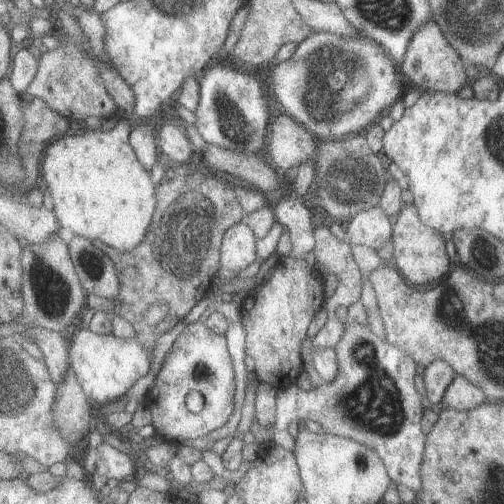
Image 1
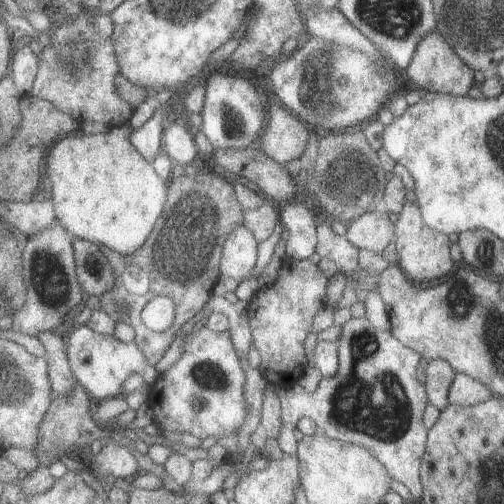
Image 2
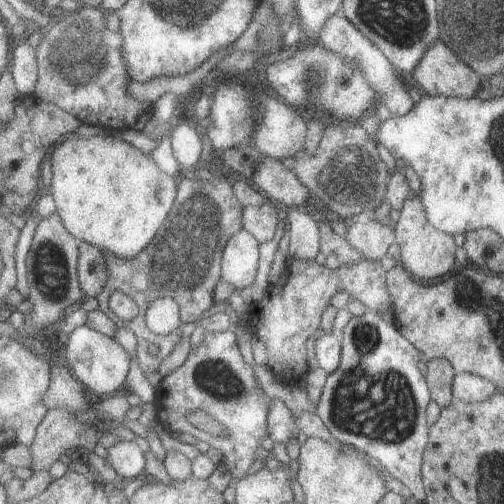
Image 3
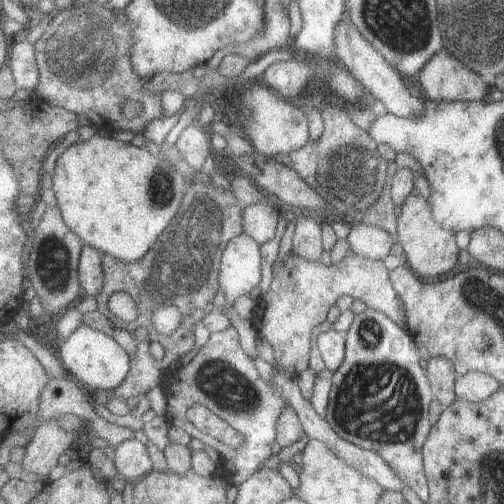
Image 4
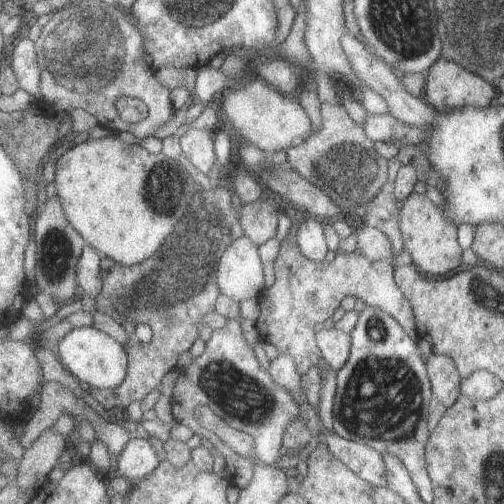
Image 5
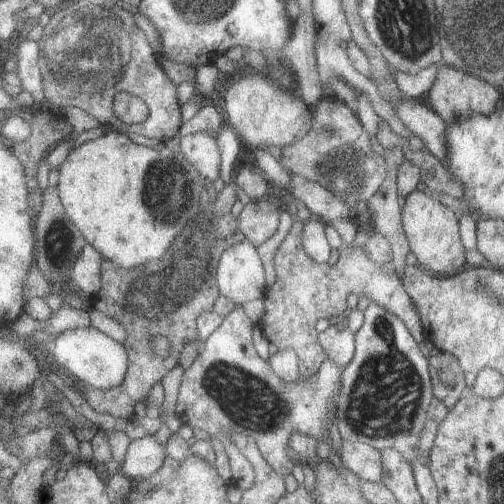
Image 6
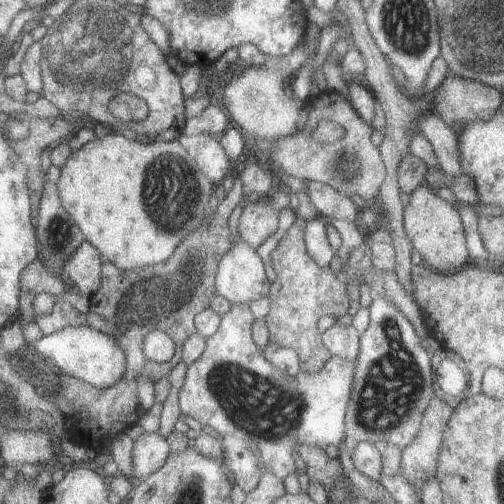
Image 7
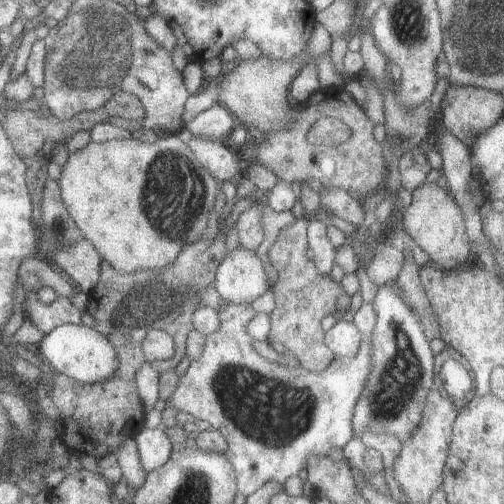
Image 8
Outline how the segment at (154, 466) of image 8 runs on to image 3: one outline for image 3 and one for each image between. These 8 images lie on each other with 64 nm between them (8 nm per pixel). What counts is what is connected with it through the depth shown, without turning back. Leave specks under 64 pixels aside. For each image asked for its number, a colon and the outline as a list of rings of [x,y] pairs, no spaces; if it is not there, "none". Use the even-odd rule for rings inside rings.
3: [[[121,440],[117,444],[111,442],[111,444],[107,444],[107,452],[109,452],[107,460],[113,468],[117,468],[117,472],[123,478],[123,484],[127,484],[129,480],[135,480],[141,474],[145,474],[147,460],[145,460],[145,454],[135,440],[133,442]]]
4: [[[127,440],[121,446],[117,446],[117,470],[119,474],[129,482],[139,482],[147,474],[153,474],[153,462],[147,452],[147,446],[139,440]]]
5: [[[131,440],[127,450],[121,452],[119,456],[119,466],[117,474],[121,474],[127,480],[139,482],[147,476],[151,476],[163,462],[157,458],[159,452],[155,452],[155,444],[151,440]]]
6: [[[145,436],[141,440],[131,442],[121,472],[125,472],[131,480],[141,482],[157,474],[165,466],[167,458],[167,446],[161,446],[155,436]]]
7: [[[141,434],[135,442],[133,458],[135,458],[135,476],[139,480],[149,478],[151,474],[163,470],[171,456],[169,442],[161,434]]]

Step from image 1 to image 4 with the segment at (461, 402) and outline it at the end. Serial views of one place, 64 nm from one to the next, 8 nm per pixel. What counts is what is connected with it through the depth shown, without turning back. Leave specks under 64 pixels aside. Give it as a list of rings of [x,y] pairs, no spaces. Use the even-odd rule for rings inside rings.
[[[467,372],[463,376],[457,376],[457,382],[455,382],[455,396],[471,404],[477,404],[489,398],[497,390],[501,390],[501,384],[489,374]]]

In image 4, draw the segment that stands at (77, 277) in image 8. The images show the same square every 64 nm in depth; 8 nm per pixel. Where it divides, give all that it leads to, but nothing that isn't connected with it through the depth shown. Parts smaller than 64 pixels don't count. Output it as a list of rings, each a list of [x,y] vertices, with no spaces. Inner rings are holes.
[[[83,246],[81,258],[81,286],[85,296],[97,298],[105,288],[105,268],[103,268],[103,254],[93,246]]]

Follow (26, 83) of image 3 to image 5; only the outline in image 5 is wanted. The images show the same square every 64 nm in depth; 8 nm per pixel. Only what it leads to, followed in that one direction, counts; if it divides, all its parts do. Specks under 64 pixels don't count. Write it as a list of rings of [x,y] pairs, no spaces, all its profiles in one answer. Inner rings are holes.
[[[23,38],[23,42],[15,42],[11,44],[13,48],[13,72],[21,82],[21,88],[27,90],[33,98],[37,100],[45,100],[41,84],[43,84],[43,70],[39,66],[39,50],[37,50],[37,42]]]

